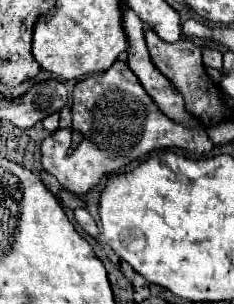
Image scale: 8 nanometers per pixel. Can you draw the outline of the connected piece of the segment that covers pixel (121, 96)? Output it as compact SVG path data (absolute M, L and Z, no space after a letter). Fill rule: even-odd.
M117 60L109 70L105 70L105 74L91 74L75 84L73 126L61 128L43 140L41 164L65 190L83 196L101 180L103 174L115 172L147 152L161 148L181 148L195 154L207 154L213 144L205 128L173 122L159 112L157 104L145 92L131 68ZM73 130L83 134L83 142L73 144Z

